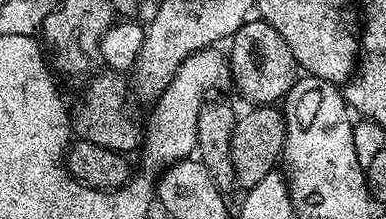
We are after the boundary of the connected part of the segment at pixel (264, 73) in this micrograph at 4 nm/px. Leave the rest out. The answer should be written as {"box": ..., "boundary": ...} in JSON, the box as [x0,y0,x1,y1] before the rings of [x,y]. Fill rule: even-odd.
{"box":[230,18,298,106],"boundary":[[[249,18],[230,38],[230,67],[232,80],[252,106],[272,106],[283,101],[284,96],[298,79],[298,65],[290,46],[286,46],[282,34],[265,20]]]}

